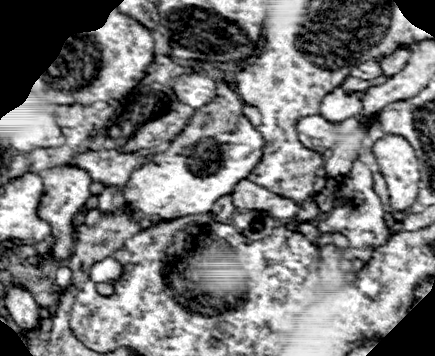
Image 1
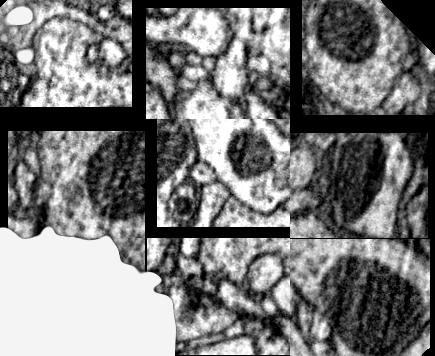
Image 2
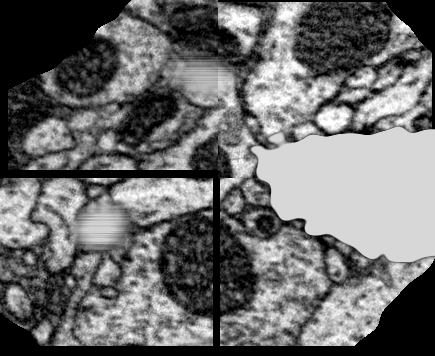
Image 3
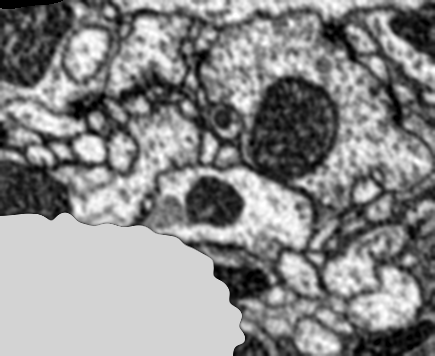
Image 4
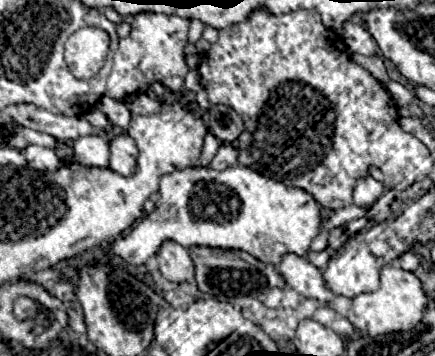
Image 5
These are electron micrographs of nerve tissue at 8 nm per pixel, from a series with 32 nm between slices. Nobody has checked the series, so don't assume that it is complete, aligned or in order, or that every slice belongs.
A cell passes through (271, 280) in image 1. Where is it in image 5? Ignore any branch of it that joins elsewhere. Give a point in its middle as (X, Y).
(315, 121)

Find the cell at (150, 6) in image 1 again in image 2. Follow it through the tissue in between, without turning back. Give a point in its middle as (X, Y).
(406, 88)

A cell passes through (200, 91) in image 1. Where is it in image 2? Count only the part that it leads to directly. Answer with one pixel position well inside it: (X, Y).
(297, 169)

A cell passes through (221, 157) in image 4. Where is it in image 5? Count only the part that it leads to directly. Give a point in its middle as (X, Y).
(228, 156)

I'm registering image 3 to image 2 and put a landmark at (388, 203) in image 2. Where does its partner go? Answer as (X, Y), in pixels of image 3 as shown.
(227, 11)

